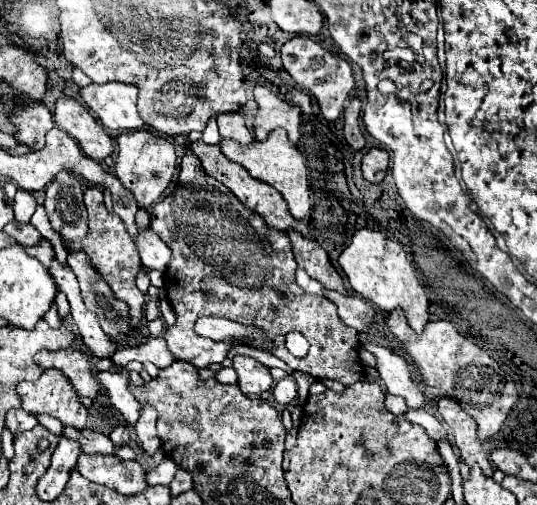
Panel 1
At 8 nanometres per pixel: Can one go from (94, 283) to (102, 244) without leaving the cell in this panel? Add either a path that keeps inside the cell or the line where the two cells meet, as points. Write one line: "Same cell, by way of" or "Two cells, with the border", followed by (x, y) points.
Two cells, with the border (69, 251), (81, 250), (88, 253), (93, 267), (103, 275), (105, 281), (111, 286), (115, 297), (126, 301), (127, 305), (129, 305), (132, 323)

